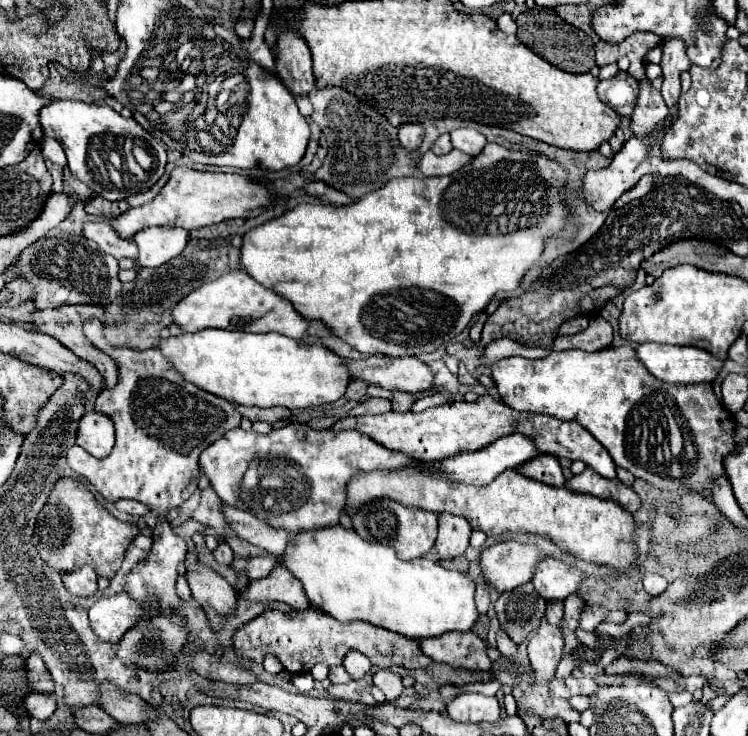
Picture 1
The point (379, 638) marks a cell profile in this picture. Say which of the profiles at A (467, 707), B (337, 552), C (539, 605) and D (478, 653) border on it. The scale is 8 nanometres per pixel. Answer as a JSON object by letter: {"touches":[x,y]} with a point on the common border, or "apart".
{"A":"apart","B":{"touches":[363,620]},"C":"apart","D":{"touches":[423,653]}}

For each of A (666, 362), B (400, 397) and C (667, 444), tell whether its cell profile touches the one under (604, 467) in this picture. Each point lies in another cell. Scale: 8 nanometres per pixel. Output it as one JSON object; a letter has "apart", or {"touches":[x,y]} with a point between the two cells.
{"A":"apart","B":{"touches":[400,411]},"C":{"touches":[565,421]}}

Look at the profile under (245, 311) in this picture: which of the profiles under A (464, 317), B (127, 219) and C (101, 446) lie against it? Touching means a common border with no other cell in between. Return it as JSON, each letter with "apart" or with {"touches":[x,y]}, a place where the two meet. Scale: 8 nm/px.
{"A":{"touches":[276,292]},"B":"apart","C":"apart"}

